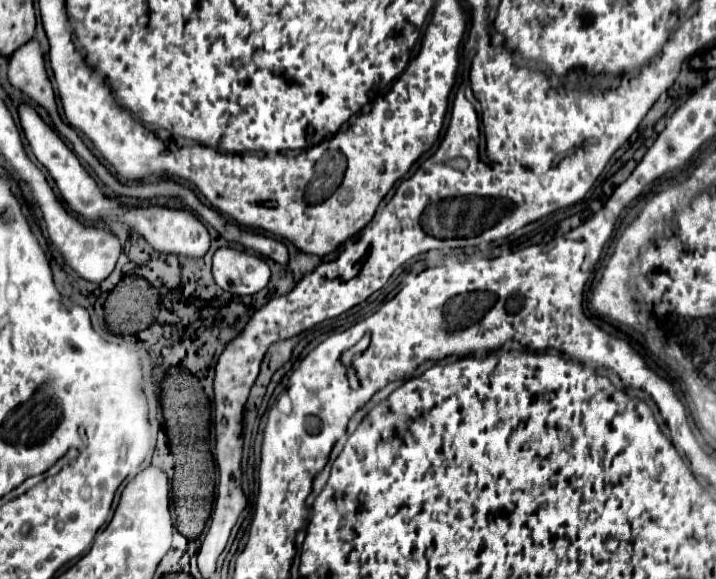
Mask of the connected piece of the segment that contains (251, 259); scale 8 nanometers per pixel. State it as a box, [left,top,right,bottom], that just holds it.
[212,248,270,296]

